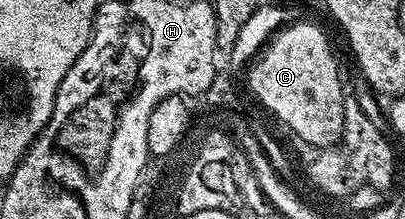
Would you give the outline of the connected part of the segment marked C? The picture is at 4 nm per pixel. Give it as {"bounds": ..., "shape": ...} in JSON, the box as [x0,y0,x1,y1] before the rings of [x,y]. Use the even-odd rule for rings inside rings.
{"bounds":[253,21,344,143],"shape":[[[299,21],[285,29],[279,30],[269,40],[268,46],[261,52],[258,59],[260,66],[254,71],[253,83],[257,87],[257,95],[264,100],[271,114],[286,119],[295,131],[303,138],[302,143],[328,143],[334,140],[341,127],[342,115],[344,114],[343,94],[340,89],[338,72],[340,64],[334,60],[334,51],[326,40],[326,35],[314,23]]]}

